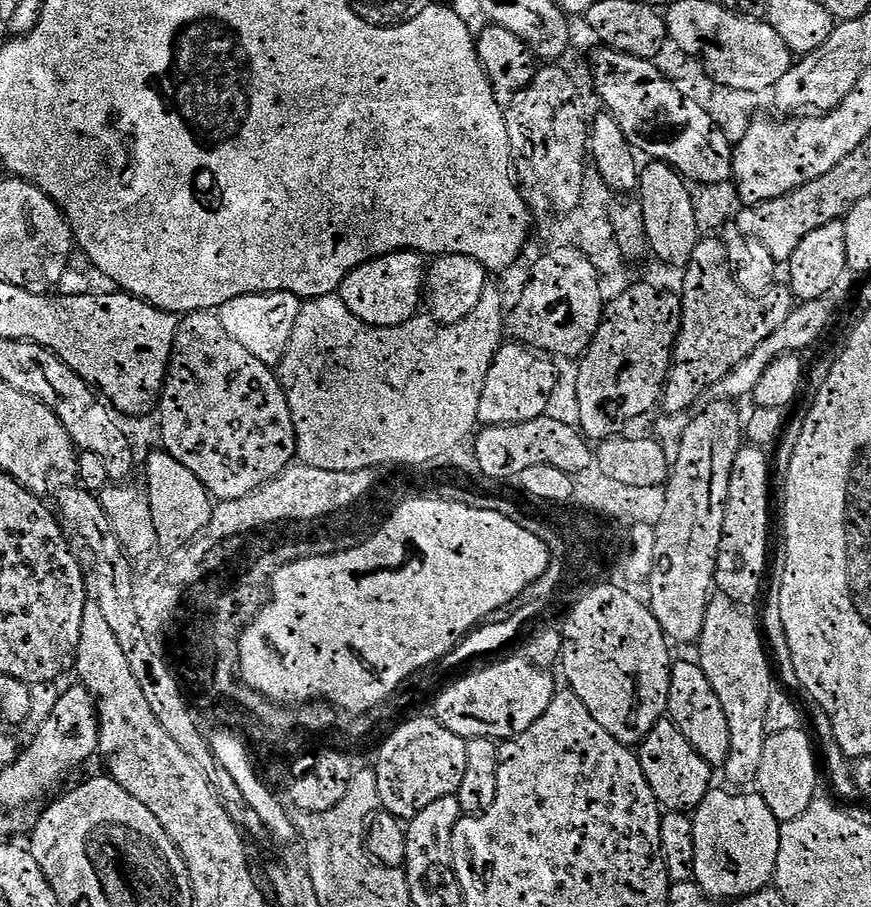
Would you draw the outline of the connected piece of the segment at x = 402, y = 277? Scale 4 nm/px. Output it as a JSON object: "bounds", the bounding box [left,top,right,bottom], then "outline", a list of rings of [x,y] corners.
{"bounds":[338,252,426,327],"outline":[[[391,252],[389,256],[367,260],[343,280],[338,295],[350,312],[370,327],[396,327],[417,315],[416,307],[420,304],[420,291],[424,288],[424,264],[426,264],[425,257],[419,252]]]}

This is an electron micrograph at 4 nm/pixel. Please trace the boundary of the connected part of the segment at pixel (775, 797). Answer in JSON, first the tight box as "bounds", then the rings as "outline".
{"bounds":[756,727,818,824],"outline":[[[799,727],[767,736],[763,746],[760,768],[756,774],[756,788],[770,808],[773,819],[780,824],[804,814],[817,795],[818,772],[814,752],[810,746],[810,736],[804,731]]]}

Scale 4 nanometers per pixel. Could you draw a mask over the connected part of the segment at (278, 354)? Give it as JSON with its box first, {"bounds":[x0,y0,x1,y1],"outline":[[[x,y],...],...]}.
{"bounds":[218,292,301,366],"outline":[[[259,292],[226,302],[219,308],[218,315],[220,324],[230,339],[237,340],[245,350],[254,354],[254,358],[258,358],[259,362],[276,366],[283,358],[284,351],[288,349],[301,303],[299,296],[289,292]]]}

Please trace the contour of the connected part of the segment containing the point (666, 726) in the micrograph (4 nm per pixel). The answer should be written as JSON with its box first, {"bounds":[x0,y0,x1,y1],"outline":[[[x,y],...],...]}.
{"bounds":[638,719,714,813],"outline":[[[660,719],[643,733],[642,738],[644,741],[641,742],[640,748],[638,747],[642,774],[645,775],[650,790],[654,790],[654,798],[659,802],[661,809],[691,813],[713,787],[714,768],[683,736],[682,730],[672,719]]]}

